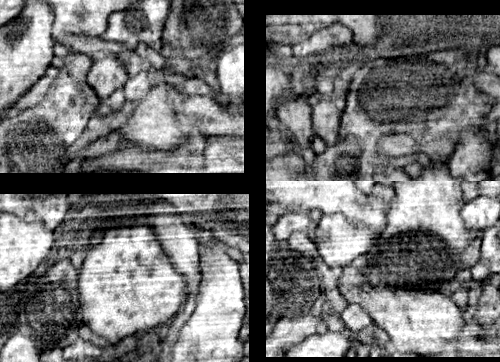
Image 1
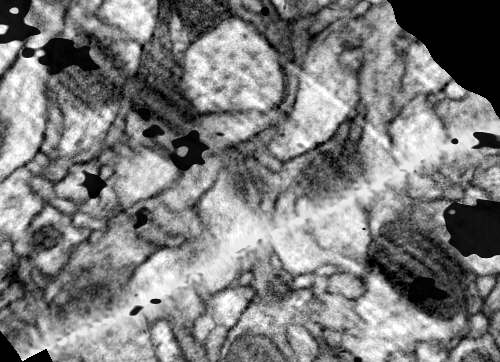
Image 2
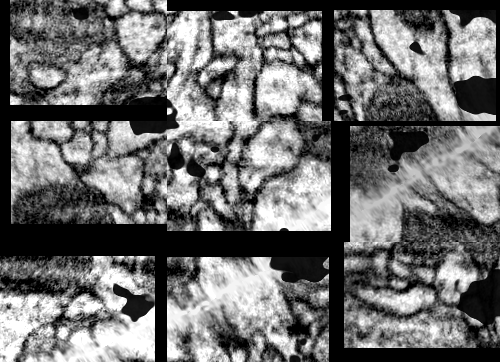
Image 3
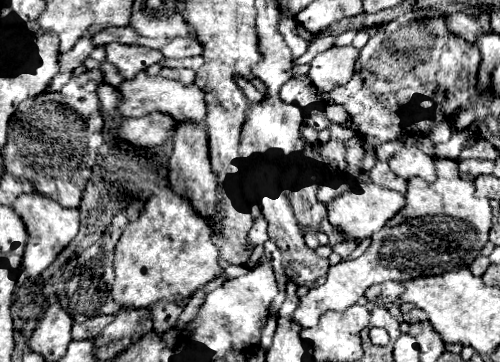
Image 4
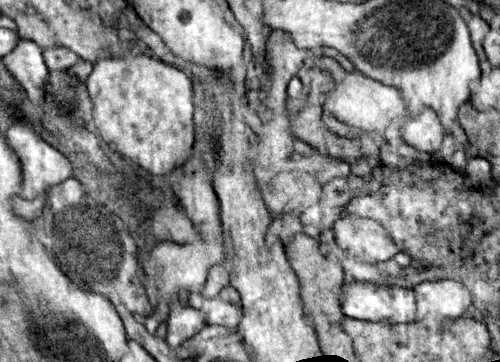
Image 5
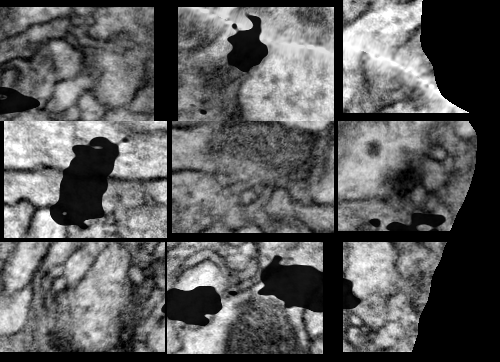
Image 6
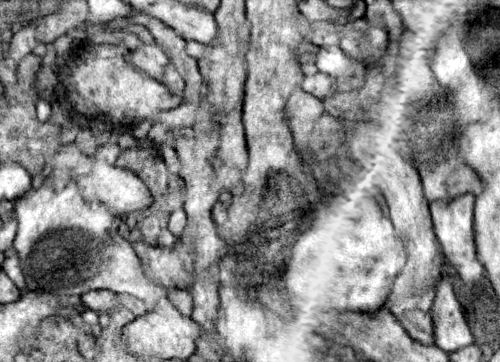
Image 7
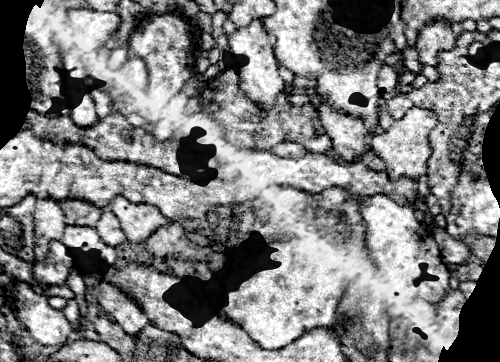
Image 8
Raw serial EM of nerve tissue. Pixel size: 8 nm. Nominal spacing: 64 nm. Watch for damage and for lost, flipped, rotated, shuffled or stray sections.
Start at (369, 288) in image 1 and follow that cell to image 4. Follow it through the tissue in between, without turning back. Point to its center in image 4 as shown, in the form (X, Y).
(468, 314)

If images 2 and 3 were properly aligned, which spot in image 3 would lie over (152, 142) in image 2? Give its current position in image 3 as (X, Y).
(300, 120)

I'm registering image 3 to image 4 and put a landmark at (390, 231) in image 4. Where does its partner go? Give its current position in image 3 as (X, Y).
(94, 200)

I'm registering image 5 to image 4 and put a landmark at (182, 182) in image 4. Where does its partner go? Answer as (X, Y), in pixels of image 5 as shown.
(180, 174)

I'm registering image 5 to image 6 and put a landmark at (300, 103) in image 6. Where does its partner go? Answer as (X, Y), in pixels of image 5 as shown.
(155, 111)

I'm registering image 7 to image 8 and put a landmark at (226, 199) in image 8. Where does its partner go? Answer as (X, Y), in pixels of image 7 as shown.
(258, 185)

